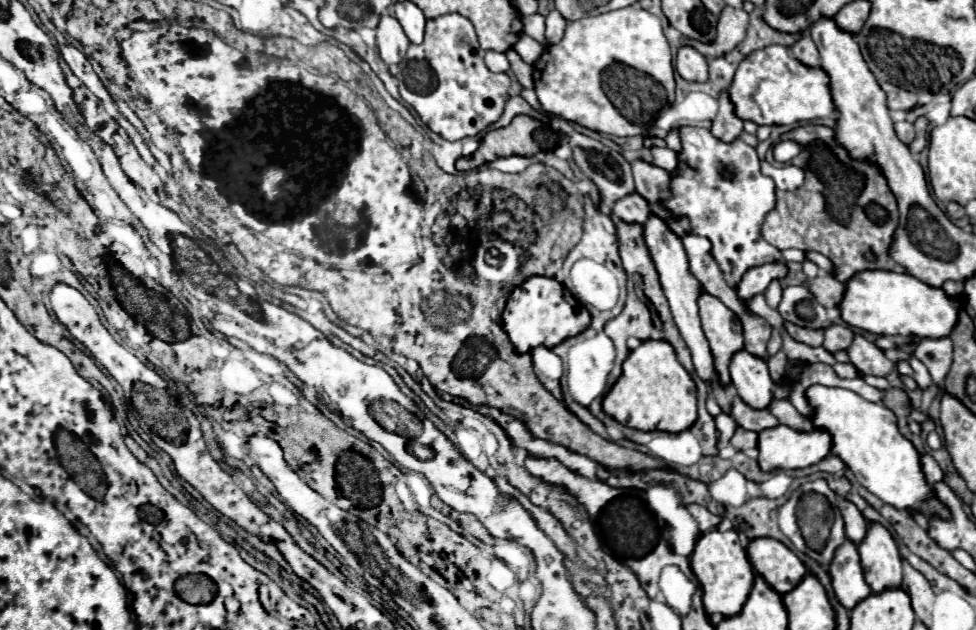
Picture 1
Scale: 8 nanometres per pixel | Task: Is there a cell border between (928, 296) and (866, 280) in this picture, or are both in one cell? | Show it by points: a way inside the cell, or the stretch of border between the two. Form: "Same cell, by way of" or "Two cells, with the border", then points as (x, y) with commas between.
Same cell, by way of (897, 292)

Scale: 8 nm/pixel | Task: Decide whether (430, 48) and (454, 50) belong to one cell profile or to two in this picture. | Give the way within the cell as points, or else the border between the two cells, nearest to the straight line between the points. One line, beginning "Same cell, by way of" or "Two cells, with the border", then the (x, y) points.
Same cell, by way of (442, 46)

